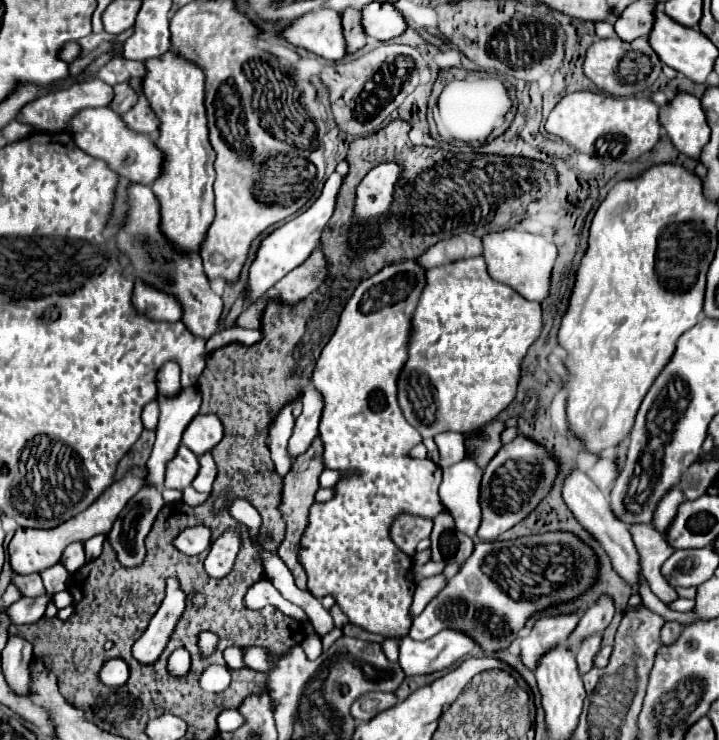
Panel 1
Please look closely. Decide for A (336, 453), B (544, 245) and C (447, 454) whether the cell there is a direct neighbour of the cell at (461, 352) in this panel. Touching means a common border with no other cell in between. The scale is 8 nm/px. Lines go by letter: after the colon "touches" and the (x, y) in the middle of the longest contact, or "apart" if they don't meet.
A: touches (407, 359)
B: touches (506, 283)
C: touches (450, 430)

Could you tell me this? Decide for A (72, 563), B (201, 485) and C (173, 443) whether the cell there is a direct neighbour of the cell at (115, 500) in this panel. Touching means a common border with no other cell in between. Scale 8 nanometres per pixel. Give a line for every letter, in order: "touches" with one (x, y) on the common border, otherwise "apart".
A: touches (66, 547)
B: apart
C: touches (144, 476)

